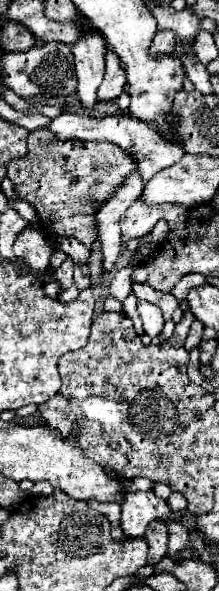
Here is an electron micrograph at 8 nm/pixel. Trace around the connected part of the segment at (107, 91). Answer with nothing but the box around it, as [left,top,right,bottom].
[98,51,124,101]

